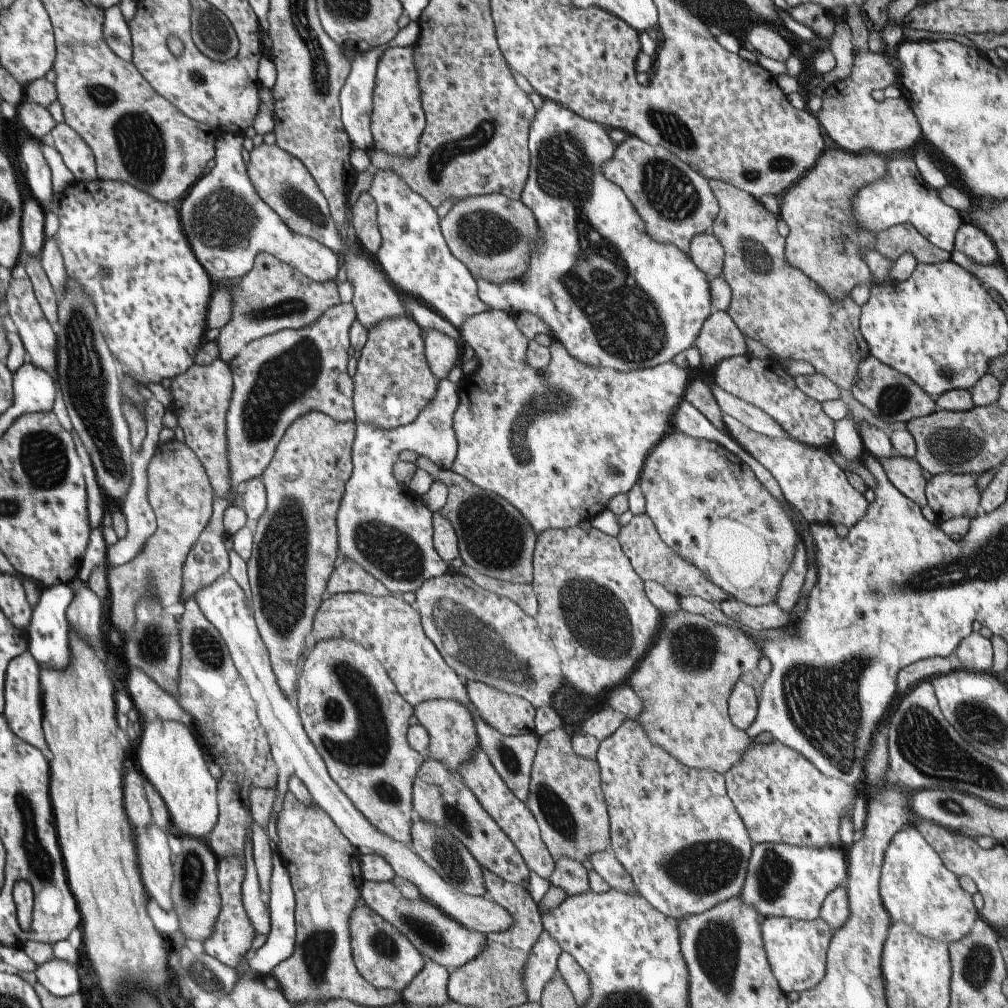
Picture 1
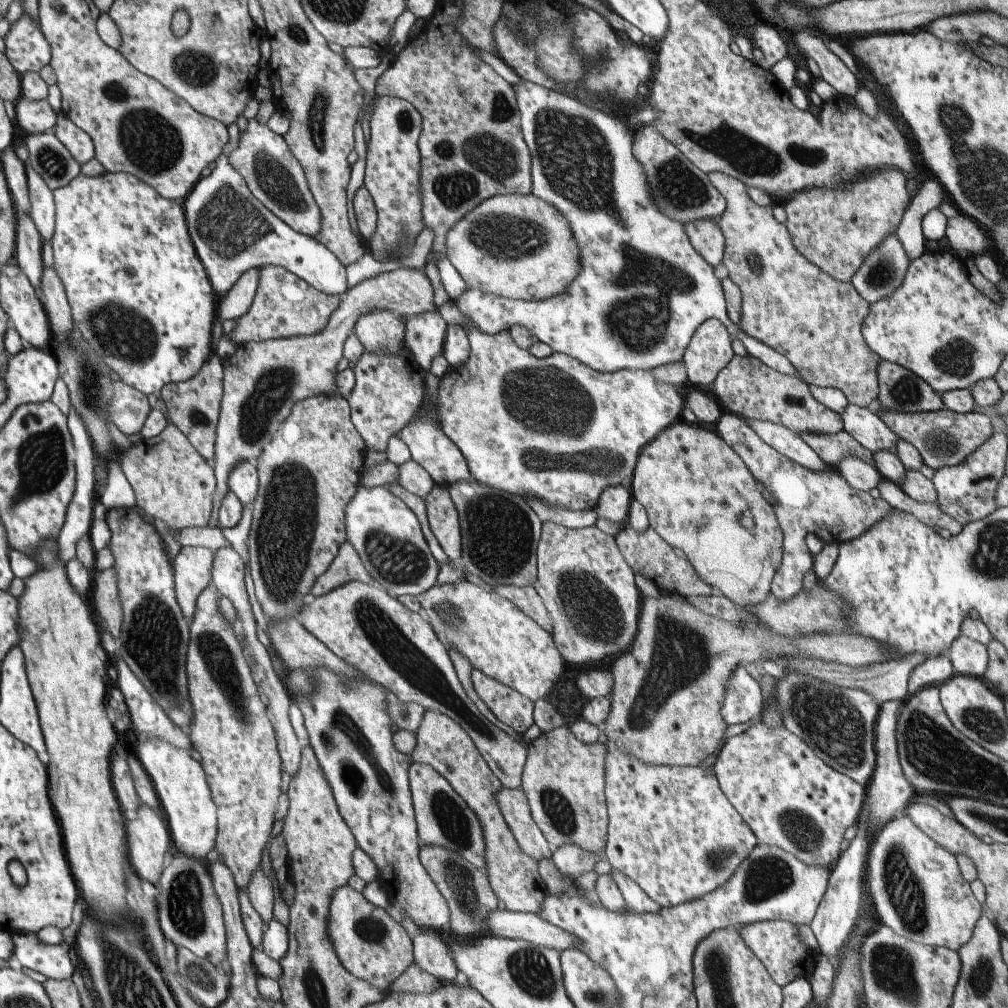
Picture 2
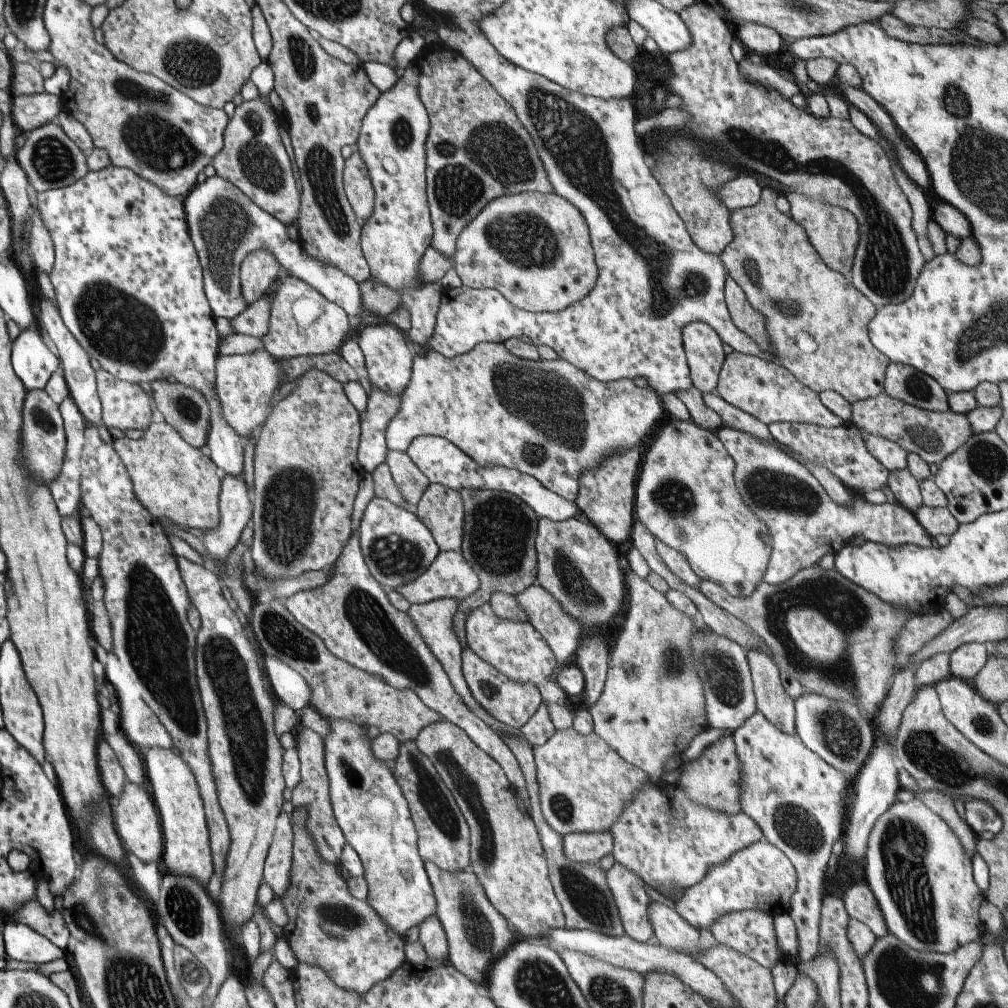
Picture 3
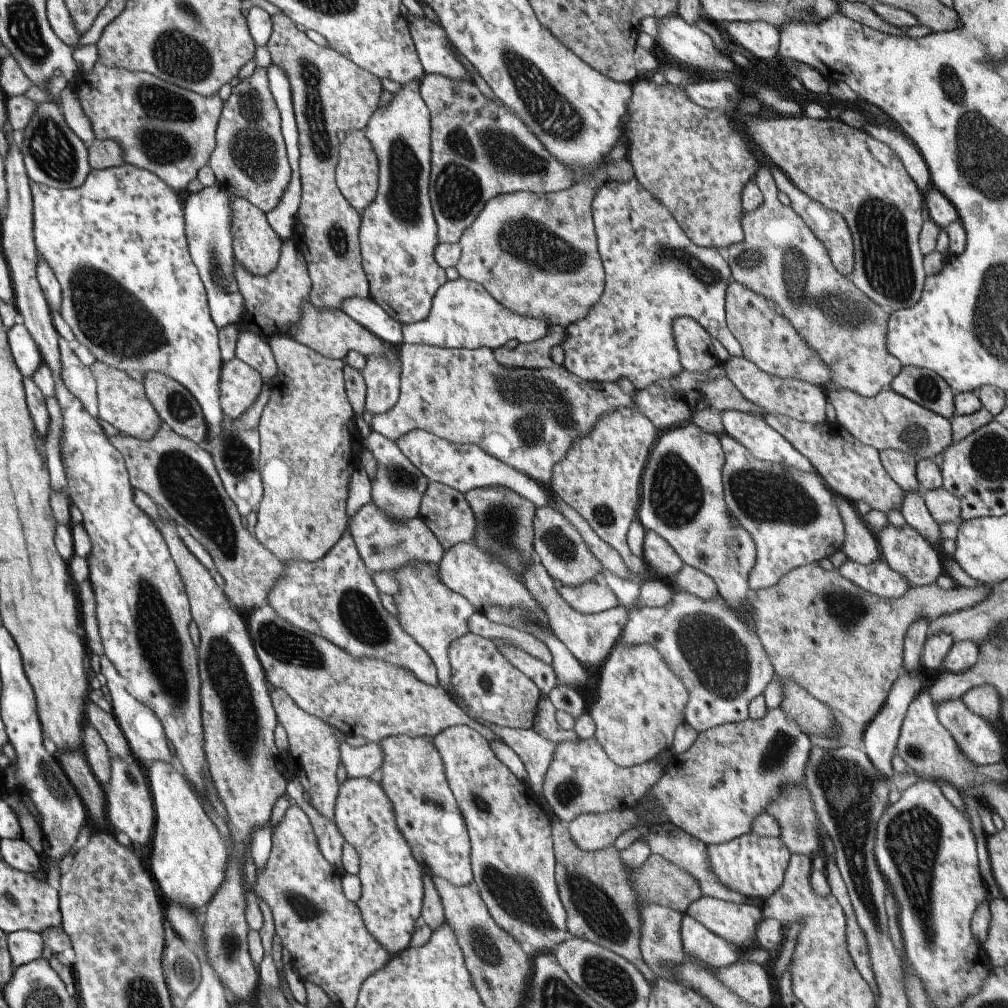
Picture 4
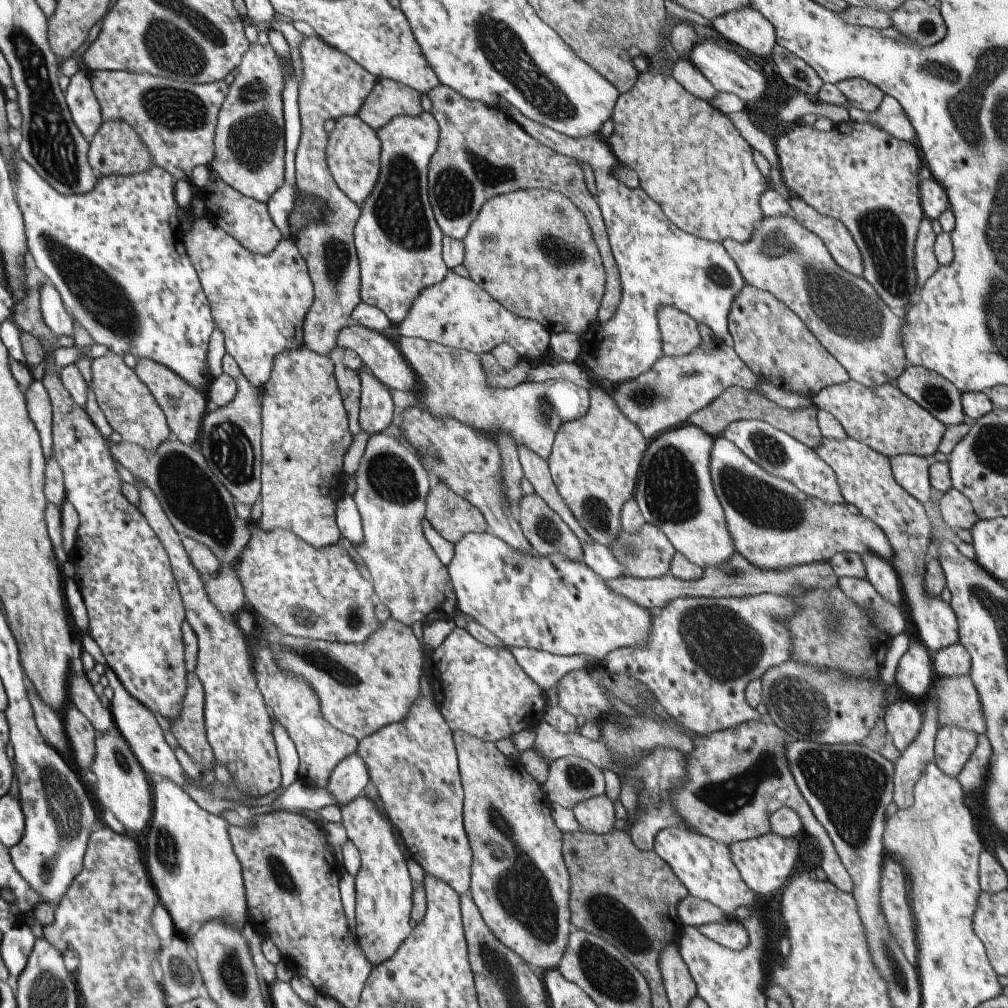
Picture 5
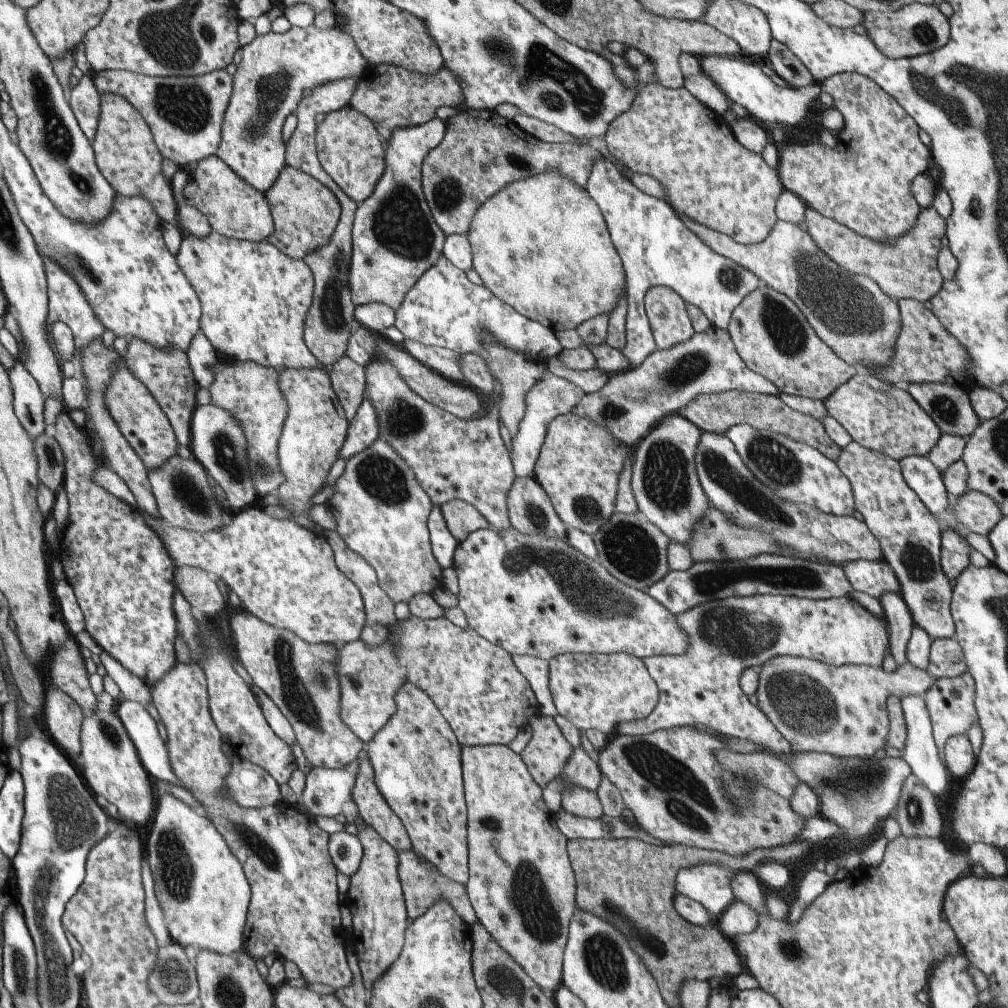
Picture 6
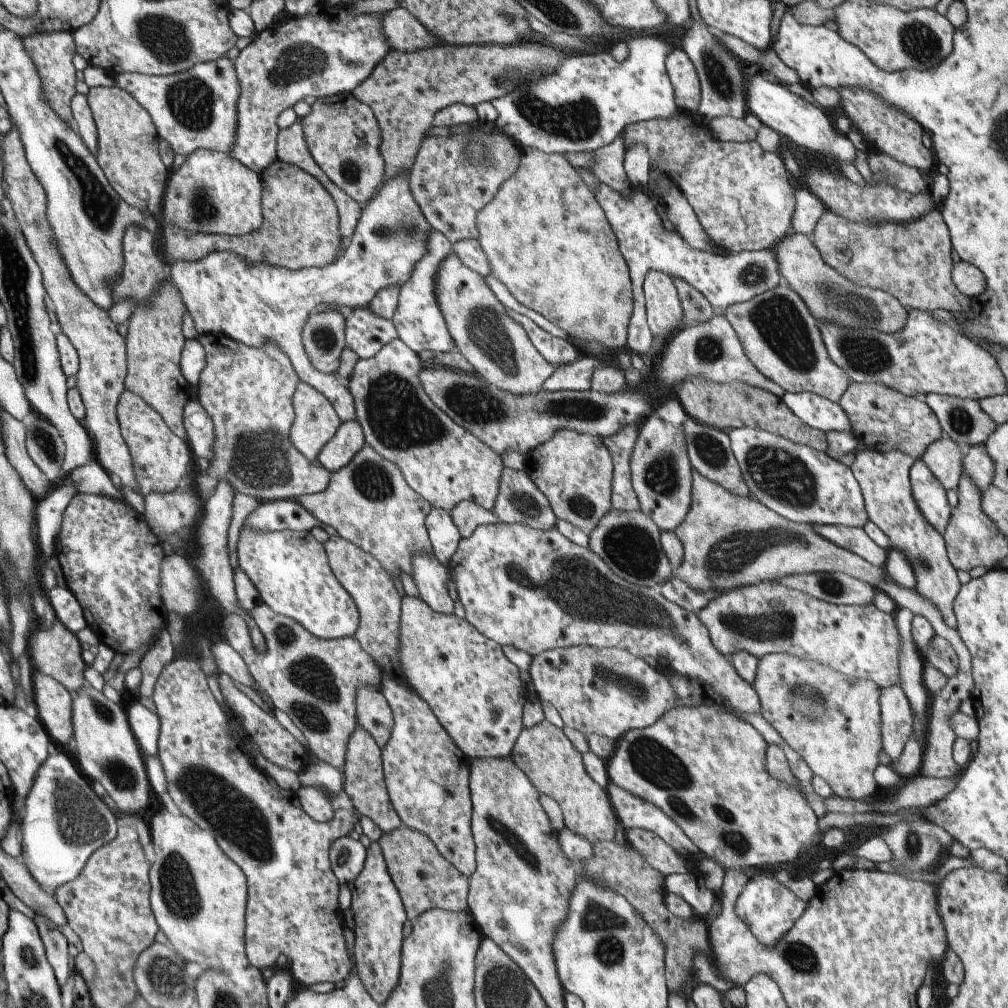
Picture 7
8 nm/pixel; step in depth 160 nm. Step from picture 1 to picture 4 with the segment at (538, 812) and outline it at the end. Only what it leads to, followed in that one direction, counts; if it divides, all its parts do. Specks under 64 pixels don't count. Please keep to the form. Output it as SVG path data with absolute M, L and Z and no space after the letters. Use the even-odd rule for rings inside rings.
M579 739L576 743L558 742L551 762L545 771L542 782L541 798L545 800L549 814L553 814L563 826L567 826L576 816L585 813L606 813L611 809L633 809L638 800L646 793L646 790L657 782L665 765L659 765L655 759L635 765L621 768L613 764L603 752L602 746L594 739Z

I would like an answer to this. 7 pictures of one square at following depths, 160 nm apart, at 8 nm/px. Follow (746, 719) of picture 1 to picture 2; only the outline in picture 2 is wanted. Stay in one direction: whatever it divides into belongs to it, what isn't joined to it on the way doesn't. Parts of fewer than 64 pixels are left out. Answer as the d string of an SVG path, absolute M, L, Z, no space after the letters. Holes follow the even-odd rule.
M737 665L726 682L720 717L726 725L745 725L759 716L761 701L758 683Z

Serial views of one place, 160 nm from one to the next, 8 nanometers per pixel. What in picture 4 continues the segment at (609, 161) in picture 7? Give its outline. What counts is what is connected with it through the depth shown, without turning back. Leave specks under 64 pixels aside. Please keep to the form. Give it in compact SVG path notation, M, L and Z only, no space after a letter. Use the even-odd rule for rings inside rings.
M425 74L418 93L430 114L428 197L439 243L457 243L482 206L494 196L515 191L552 193L574 183L574 172L556 161L515 114L483 97L473 82L449 81L441 75Z

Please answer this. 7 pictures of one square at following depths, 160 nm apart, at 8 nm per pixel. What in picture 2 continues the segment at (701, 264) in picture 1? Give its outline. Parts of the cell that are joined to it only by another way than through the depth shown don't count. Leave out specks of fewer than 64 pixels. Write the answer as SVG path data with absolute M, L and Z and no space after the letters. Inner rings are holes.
M701 219L700 221L688 222L683 227L693 250L705 262L708 262L712 267L722 262L724 236L716 220Z

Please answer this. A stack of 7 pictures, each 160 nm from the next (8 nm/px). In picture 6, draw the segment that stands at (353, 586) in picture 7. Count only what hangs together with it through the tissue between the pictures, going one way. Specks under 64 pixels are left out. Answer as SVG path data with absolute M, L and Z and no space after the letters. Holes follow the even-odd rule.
M334 530L321 533L332 550L337 570L345 575L360 592L364 606L364 625L381 624L389 629L397 622L393 613L394 602L381 590L370 564L351 550Z

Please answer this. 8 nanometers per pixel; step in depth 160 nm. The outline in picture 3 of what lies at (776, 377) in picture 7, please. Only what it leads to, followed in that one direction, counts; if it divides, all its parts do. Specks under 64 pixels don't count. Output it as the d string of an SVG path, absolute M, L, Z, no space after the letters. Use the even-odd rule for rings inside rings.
M729 276L724 280L724 301L731 322L743 334L746 334L765 353L773 354L773 362L776 361L775 352L772 350L770 338L764 329L764 318L758 310L755 310L747 301L744 292L739 285Z

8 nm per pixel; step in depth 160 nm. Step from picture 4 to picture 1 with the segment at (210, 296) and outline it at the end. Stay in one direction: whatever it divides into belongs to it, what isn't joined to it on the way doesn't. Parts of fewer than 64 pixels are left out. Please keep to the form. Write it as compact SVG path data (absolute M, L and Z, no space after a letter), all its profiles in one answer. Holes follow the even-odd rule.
M218 134L213 168L188 188L179 206L180 225L197 262L216 286L247 274L259 253L270 254L315 282L334 282L340 266L339 256L313 238L290 231L259 198L241 159L241 143L242 134Z

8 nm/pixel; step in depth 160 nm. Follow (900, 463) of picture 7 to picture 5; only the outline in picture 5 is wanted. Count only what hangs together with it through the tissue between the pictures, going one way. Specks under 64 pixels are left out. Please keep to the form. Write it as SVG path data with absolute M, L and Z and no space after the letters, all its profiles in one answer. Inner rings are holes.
M822 438L821 444L813 450L835 473L845 504L853 504L860 515L871 519L888 540L892 548L892 560L889 563L898 576L900 587L905 594L905 602L909 606L912 624L917 630L921 644L930 654L936 654L939 649L957 643L957 625L950 603L945 603L939 595L929 596L924 591L926 564L923 558L930 543L931 526L921 505L921 499L912 497L897 484L886 456L852 438Z

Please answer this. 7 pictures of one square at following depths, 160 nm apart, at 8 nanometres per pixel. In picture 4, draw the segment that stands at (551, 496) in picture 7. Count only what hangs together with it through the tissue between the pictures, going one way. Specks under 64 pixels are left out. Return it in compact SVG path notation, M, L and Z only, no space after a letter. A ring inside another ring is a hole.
M627 407L613 409L599 417L588 433L569 445L564 458L553 465L550 476L550 490L572 506L593 532L619 553L626 568L640 581L650 578L646 577L647 569L642 560L631 554L626 532L636 516L640 476L657 435L656 428L639 411Z

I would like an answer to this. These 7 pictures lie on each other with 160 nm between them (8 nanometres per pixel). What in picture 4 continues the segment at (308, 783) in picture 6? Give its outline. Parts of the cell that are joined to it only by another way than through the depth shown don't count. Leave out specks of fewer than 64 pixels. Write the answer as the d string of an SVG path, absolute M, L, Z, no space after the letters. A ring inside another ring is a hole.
M341 740L338 744L340 761L343 764L347 779L371 776L382 763L382 752L377 743L367 743L359 747L351 747Z

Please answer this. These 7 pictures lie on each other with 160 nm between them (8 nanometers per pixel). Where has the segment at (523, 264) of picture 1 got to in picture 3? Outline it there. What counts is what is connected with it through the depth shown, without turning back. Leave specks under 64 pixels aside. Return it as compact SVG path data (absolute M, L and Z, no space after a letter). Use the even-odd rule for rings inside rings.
M523 191L494 198L458 234L452 259L463 285L495 289L513 306L532 313L554 313L571 306L588 294L598 275L585 219L575 205L553 192Z

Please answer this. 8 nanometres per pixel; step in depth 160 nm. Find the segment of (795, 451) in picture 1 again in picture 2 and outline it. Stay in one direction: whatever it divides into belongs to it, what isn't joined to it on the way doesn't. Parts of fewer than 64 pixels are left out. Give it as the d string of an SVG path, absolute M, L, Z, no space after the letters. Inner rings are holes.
M723 411L717 419L715 430L719 438L741 458L759 486L773 498L770 505L782 532L782 555L771 579L770 593L778 601L787 601L796 595L802 587L803 576L812 569L812 554L805 545L806 534L814 534L822 543L837 545L856 539L892 510L885 499L873 499L869 493L849 486L835 469L825 468L817 473L779 454L737 415Z

